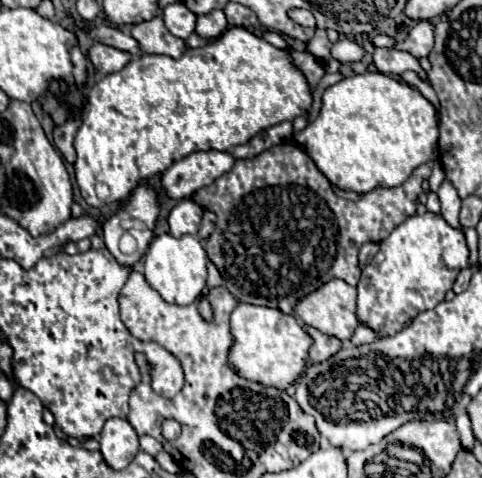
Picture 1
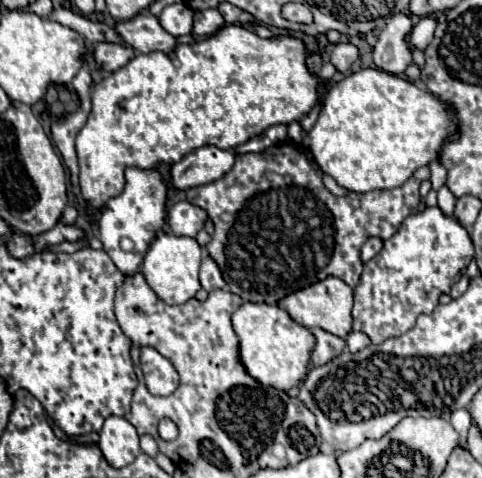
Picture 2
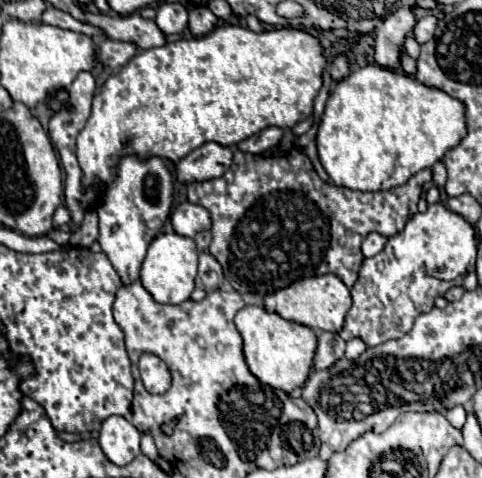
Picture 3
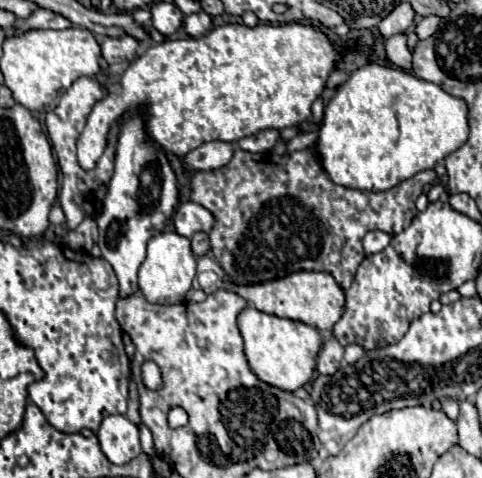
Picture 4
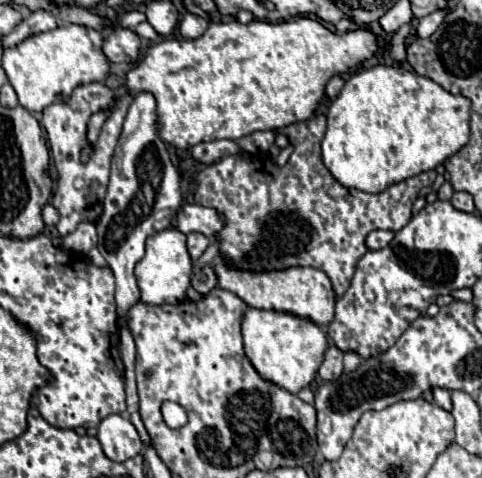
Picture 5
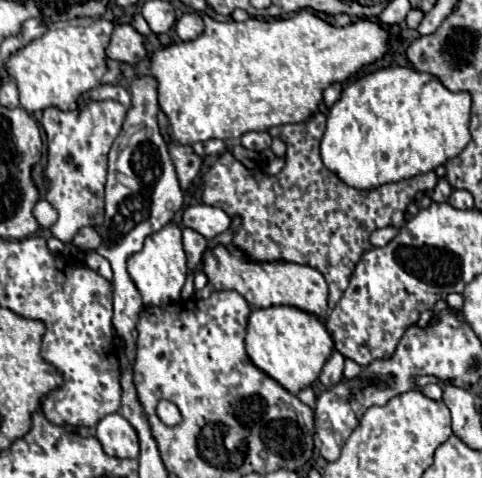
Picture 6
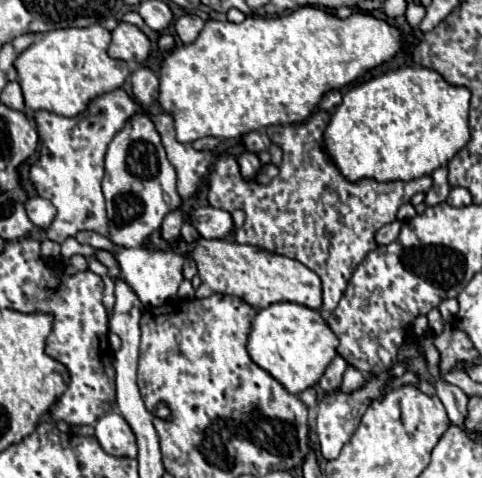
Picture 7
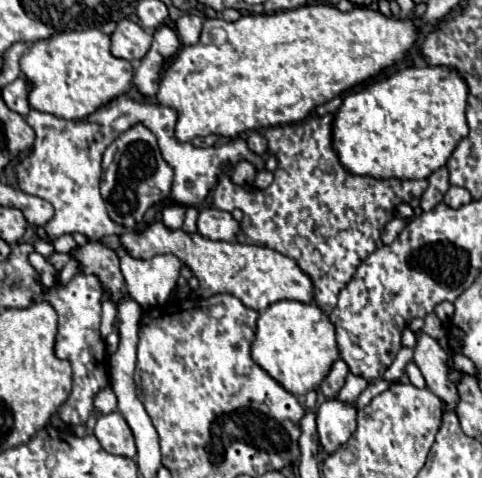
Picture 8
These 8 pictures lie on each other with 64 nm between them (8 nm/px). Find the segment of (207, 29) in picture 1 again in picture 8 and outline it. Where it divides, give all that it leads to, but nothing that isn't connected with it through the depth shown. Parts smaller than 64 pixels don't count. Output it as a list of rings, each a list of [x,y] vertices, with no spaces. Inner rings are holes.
[[[184,14],[178,18],[176,22],[176,32],[180,36],[180,42],[184,46],[190,46],[190,44],[196,44],[198,38],[200,38],[200,32],[202,32],[202,18],[194,16],[194,14]]]

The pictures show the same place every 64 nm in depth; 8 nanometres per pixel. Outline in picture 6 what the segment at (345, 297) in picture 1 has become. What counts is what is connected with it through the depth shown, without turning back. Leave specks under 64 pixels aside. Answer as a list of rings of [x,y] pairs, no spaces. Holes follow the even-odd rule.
[[[218,246],[206,250],[202,256],[204,272],[208,274],[208,286],[214,290],[234,290],[238,292],[252,308],[270,308],[270,306],[292,306],[302,312],[310,312],[316,318],[324,320],[328,316],[328,284],[316,268],[300,266],[292,262],[272,262],[272,264],[252,264],[246,262],[240,250],[228,250]]]

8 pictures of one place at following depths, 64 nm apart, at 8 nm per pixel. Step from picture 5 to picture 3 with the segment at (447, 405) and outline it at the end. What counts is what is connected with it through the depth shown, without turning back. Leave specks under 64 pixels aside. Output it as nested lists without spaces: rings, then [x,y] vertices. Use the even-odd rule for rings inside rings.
[[[456,406],[456,408],[448,410],[446,418],[448,418],[448,422],[450,422],[454,428],[458,428],[458,430],[460,430],[460,428],[464,426],[464,420],[466,420],[466,410],[464,410],[462,406]]]

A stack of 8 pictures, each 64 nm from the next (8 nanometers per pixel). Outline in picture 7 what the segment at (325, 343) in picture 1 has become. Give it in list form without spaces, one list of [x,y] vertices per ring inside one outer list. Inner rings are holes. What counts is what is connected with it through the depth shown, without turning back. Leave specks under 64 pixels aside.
[[[338,354],[326,368],[326,372],[322,374],[320,378],[320,386],[326,390],[326,392],[334,392],[336,388],[340,388],[342,384],[342,374],[346,370],[346,360]]]

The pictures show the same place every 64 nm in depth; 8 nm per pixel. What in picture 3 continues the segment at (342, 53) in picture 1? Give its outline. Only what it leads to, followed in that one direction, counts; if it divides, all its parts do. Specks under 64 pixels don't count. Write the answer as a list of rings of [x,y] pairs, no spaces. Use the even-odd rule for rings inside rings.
[[[336,54],[330,62],[330,74],[334,80],[342,80],[350,74],[350,58],[346,54]]]

